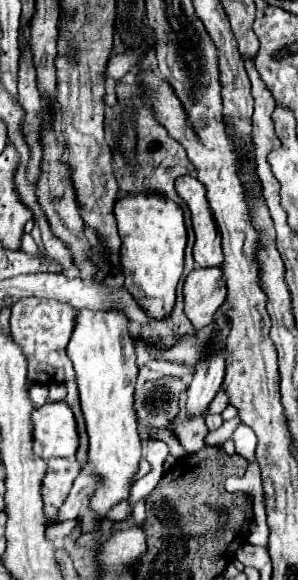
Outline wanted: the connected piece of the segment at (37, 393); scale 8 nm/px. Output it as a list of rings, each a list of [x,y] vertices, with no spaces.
[[[31,384],[29,388],[29,398],[33,402],[33,408],[39,408],[47,402],[47,394],[49,394],[49,388],[45,384]]]

